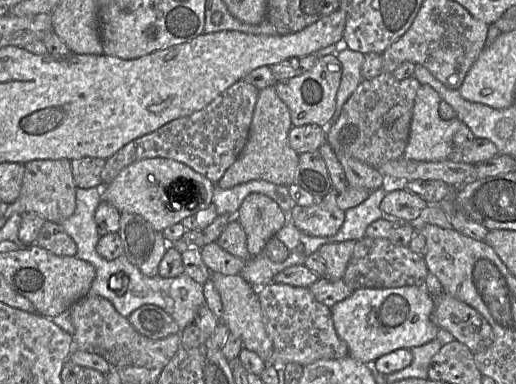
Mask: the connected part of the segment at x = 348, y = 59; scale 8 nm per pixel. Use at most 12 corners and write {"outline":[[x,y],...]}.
{"outline":[[339,47],[335,56],[342,64],[332,123],[363,80],[365,54]]}

